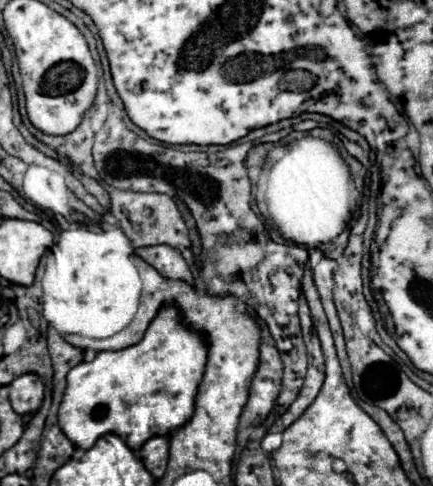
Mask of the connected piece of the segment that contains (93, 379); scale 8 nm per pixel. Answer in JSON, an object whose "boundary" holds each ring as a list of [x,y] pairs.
{"boundary":[[[161,308],[161,312],[157,312],[157,320],[153,320],[153,324],[149,324],[143,340],[139,344],[135,344],[133,348],[123,348],[123,350],[107,350],[107,352],[99,352],[91,362],[81,362],[77,364],[77,368],[69,370],[67,376],[67,388],[65,388],[65,396],[59,408],[59,424],[61,430],[65,432],[65,436],[69,436],[69,440],[73,440],[75,446],[89,450],[99,436],[103,434],[117,434],[121,436],[129,448],[139,450],[141,444],[145,444],[145,440],[153,438],[153,436],[165,436],[171,434],[173,430],[181,428],[181,424],[185,424],[185,420],[189,420],[189,416],[193,416],[193,400],[197,396],[197,386],[201,382],[201,376],[205,372],[205,340],[201,340],[201,336],[197,336],[197,332],[189,332],[189,328],[185,328],[185,324],[181,324],[181,320],[177,320],[177,312],[173,312],[173,308]]]}

